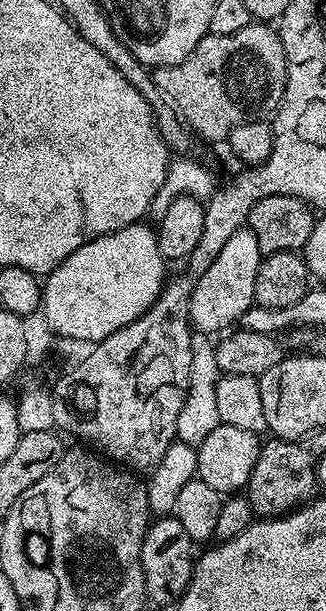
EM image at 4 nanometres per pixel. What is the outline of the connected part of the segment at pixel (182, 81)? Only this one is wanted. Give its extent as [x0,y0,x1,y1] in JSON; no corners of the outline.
[151,22,288,142]

